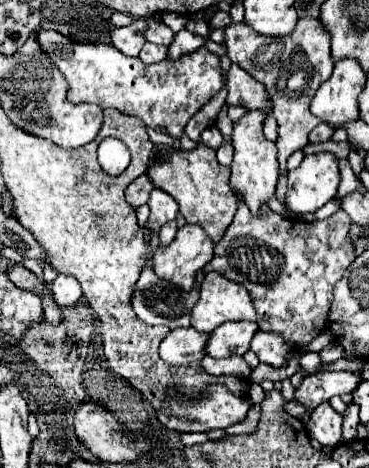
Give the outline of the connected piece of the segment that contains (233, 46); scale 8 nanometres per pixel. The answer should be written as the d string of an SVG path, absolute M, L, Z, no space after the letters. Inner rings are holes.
M301 18L295 30L287 36L261 36L249 30L243 22L231 24L225 30L227 54L231 62L239 64L245 72L249 72L255 80L265 84L271 108L265 114L271 114L279 124L277 148L279 148L279 164L281 164L281 180L277 184L277 198L285 204L287 182L285 182L285 160L303 146L309 144L307 134L319 124L319 120L309 112L309 102L317 88L331 76L333 62L329 50L329 34L323 24L315 18Z

